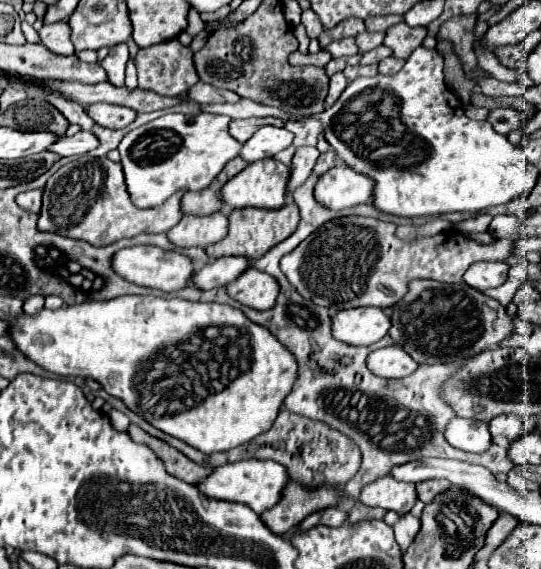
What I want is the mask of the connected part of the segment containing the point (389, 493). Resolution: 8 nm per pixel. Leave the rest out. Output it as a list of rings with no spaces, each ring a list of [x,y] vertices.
[[[385,476],[363,486],[359,500],[365,506],[381,506],[385,510],[407,514],[417,502],[417,490],[415,484],[399,482],[391,476]]]

